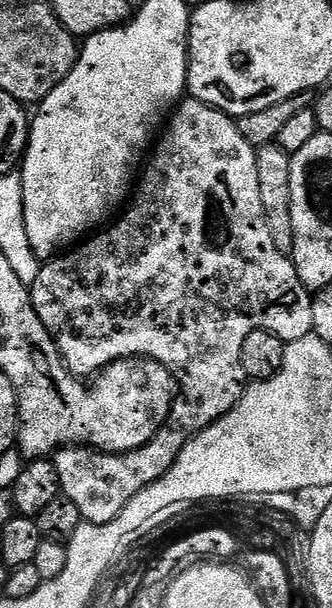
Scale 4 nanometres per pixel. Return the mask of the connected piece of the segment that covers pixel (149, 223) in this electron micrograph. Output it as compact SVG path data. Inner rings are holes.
M192 97L182 98L168 120L167 126L160 132L159 138L140 172L139 182L124 210L116 216L115 221L110 222L100 233L86 238L80 245L74 246L64 253L42 262L39 277L35 277L35 281L31 284L31 294L35 313L39 313L39 321L43 321L43 325L47 325L47 329L53 340L57 342L59 353L72 375L93 377L110 367L112 363L118 363L121 359L153 359L159 365L167 368L177 383L179 398L174 402L171 413L165 424L159 429L159 433L155 433L155 437L151 441L147 441L147 445L122 455L106 455L104 451L94 451L87 447L63 447L52 456L55 473L59 473L62 496L71 500L78 507L84 522L95 525L107 525L107 521L115 521L115 517L119 517L123 505L127 505L127 501L131 501L131 497L135 497L135 493L143 493L143 489L147 489L147 485L159 481L159 477L163 477L163 473L167 473L167 469L171 469L171 465L175 465L179 453L183 453L186 445L200 431L207 429L215 421L219 421L219 417L223 417L239 401L239 397L245 392L247 386L247 380L239 361L239 353L243 353L243 341L247 341L247 333L252 331L275 333L275 337L279 337L285 344L299 341L299 337L313 334L313 295L303 285L303 281L299 281L299 273L295 269L292 258L279 253L279 249L275 249L275 240L271 238L271 229L267 229L267 217L263 213L263 197L259 197L259 169L257 168L255 148L247 145L243 133L239 133L234 116L216 111L211 105Z

